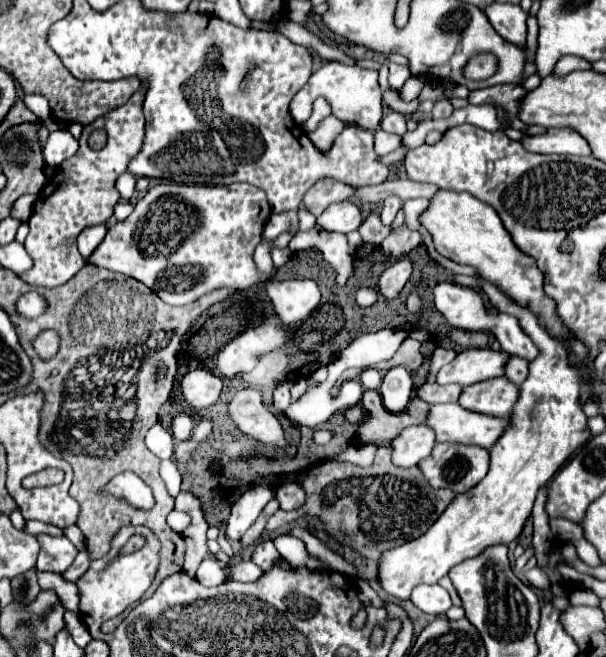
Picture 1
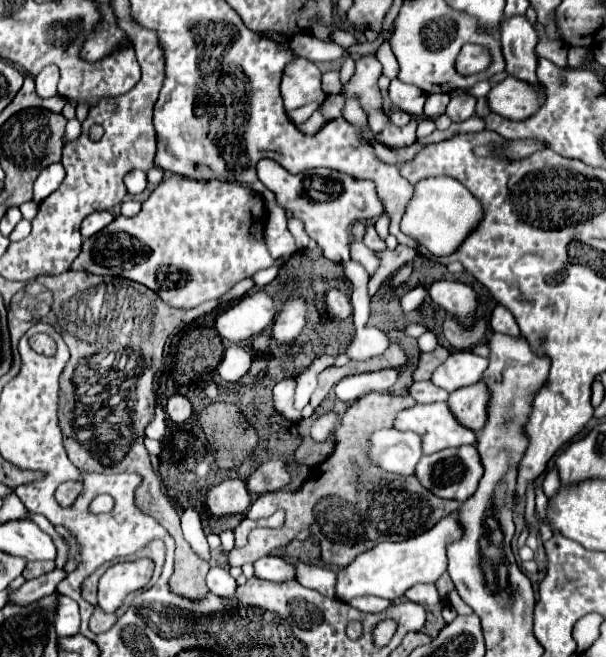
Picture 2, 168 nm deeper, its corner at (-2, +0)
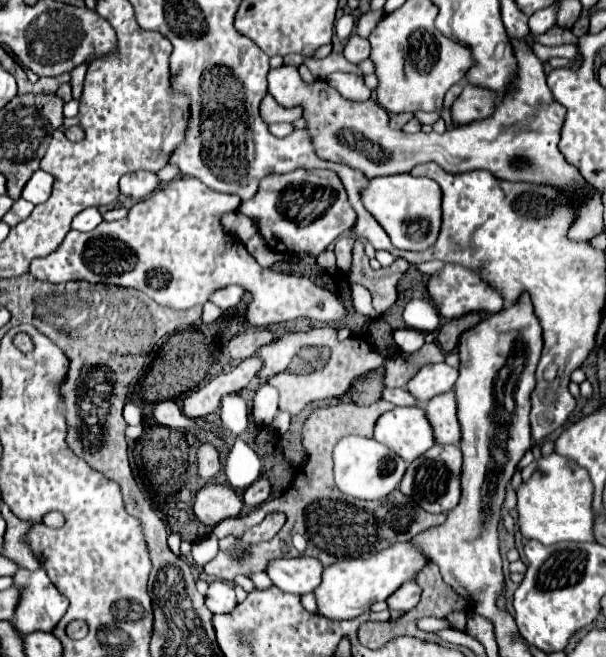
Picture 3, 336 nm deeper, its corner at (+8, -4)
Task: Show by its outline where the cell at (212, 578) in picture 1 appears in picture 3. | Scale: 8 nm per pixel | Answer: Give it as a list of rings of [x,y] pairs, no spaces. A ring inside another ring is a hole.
[[[213,580],[209,584],[209,590],[205,594],[205,604],[213,614],[227,614],[235,608],[235,590],[229,582],[223,580]]]

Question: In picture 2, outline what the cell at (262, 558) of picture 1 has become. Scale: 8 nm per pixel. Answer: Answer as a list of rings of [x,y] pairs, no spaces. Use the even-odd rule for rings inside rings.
[[[285,556],[285,558],[295,564],[297,580],[303,586],[313,588],[313,590],[321,592],[327,598],[333,596],[333,592],[335,592],[335,572],[333,570],[321,568],[321,566],[313,566],[313,564],[305,564],[305,562],[297,560],[297,558],[289,558],[289,556]]]

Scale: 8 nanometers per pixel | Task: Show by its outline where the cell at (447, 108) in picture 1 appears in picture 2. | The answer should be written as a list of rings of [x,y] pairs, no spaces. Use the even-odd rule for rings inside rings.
[[[455,94],[447,106],[447,114],[453,122],[463,122],[475,114],[477,98],[471,94]]]

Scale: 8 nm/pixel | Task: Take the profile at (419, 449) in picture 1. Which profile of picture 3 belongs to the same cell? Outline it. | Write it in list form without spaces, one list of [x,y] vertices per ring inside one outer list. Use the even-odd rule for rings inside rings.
[[[345,436],[335,446],[333,452],[335,460],[335,484],[343,494],[363,498],[363,500],[377,500],[385,498],[391,490],[395,490],[405,474],[407,464],[401,456],[389,450],[385,444],[377,442],[375,438],[363,436]]]

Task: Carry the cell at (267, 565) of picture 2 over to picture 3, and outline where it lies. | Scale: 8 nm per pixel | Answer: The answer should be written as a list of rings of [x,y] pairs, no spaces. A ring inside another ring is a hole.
[[[299,556],[291,560],[277,558],[267,564],[265,572],[279,590],[307,594],[319,586],[323,566],[321,562],[309,556]]]

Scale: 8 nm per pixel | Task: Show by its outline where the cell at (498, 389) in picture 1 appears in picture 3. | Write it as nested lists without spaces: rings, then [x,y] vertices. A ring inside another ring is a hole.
[[[445,392],[429,400],[425,412],[429,414],[429,422],[433,422],[437,444],[459,444],[461,440],[461,424],[457,418],[457,398],[455,392]]]

